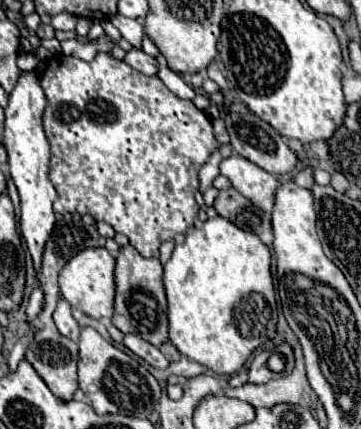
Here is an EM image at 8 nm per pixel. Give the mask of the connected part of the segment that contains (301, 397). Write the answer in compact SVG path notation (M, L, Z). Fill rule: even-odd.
M300 345L294 347L294 353L296 353L296 367L282 381L268 381L262 385L244 383L242 387L226 387L224 395L246 401L252 407L274 407L278 403L296 403L302 407L314 407L318 403L318 397L308 385Z

